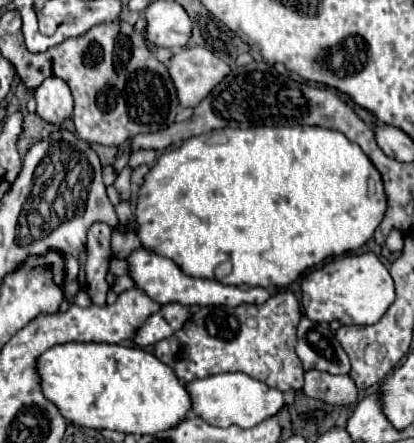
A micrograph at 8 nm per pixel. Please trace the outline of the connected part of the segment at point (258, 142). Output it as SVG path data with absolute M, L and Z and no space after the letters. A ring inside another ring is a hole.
M298 125L298 127L252 127L252 129L216 129L206 135L190 137L186 139L180 149L170 149L158 157L158 161L150 167L150 171L144 177L144 183L138 189L136 195L136 235L142 241L142 247L172 259L186 275L190 277L206 277L214 279L214 267L230 261L232 273L222 279L224 285L250 285L250 287L286 287L292 281L296 281L306 269L322 263L326 257L348 253L350 249L360 249L376 231L378 223L382 221L386 213L386 195L382 177L372 165L372 161L364 155L364 151L348 141L340 131L324 129L324 127L310 127L310 125ZM210 137L224 137L222 143L208 143Z

